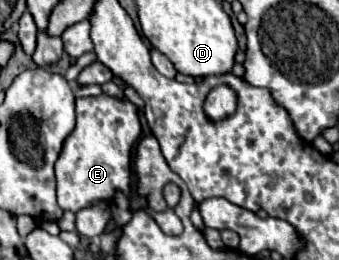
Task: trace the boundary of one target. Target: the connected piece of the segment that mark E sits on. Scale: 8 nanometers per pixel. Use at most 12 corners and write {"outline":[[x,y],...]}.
{"outline":[[76,100],[56,160],[62,210],[130,192],[130,100]]}

